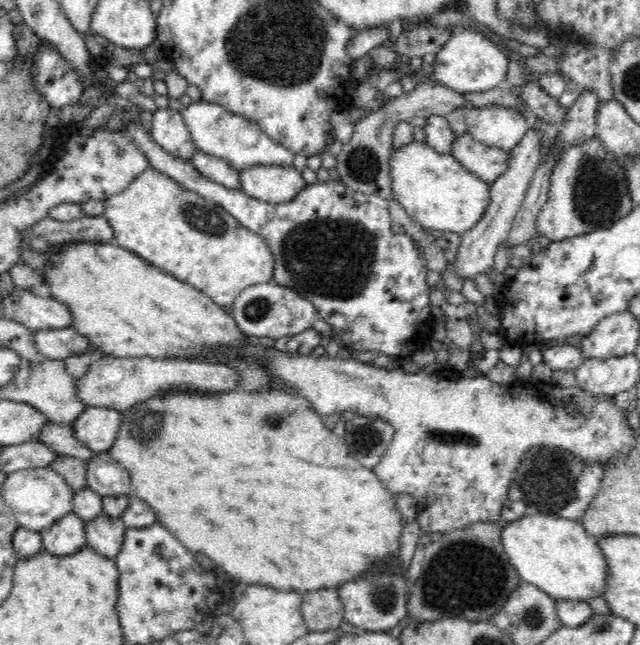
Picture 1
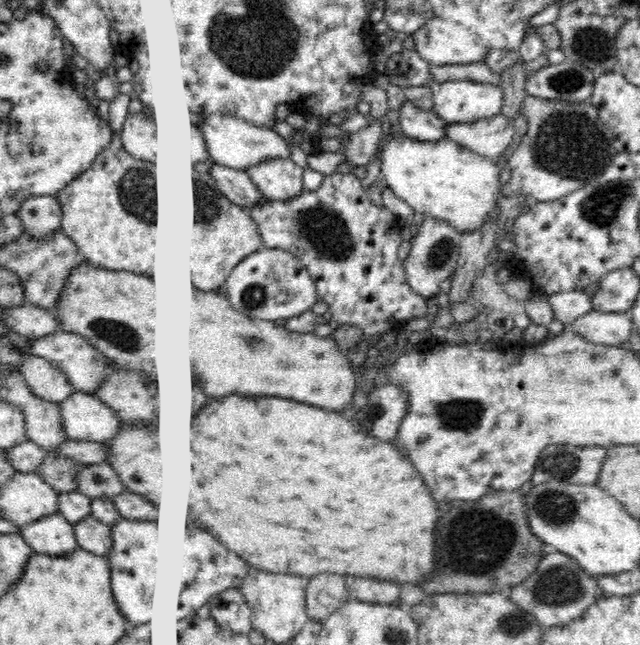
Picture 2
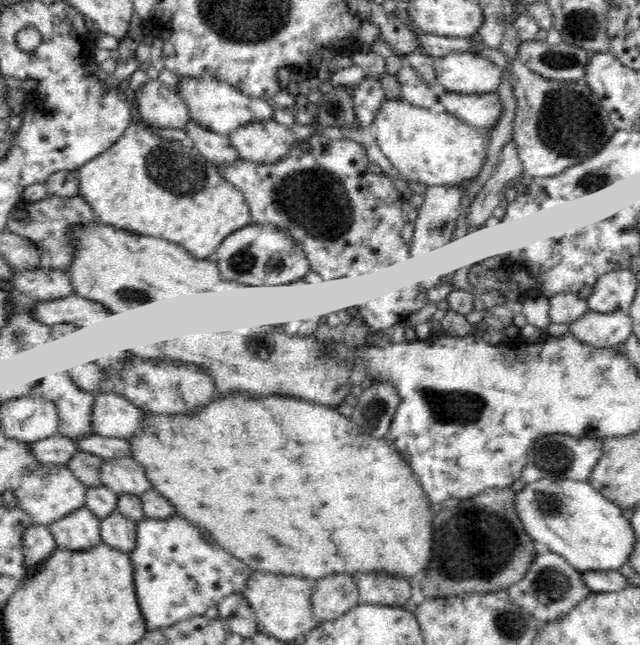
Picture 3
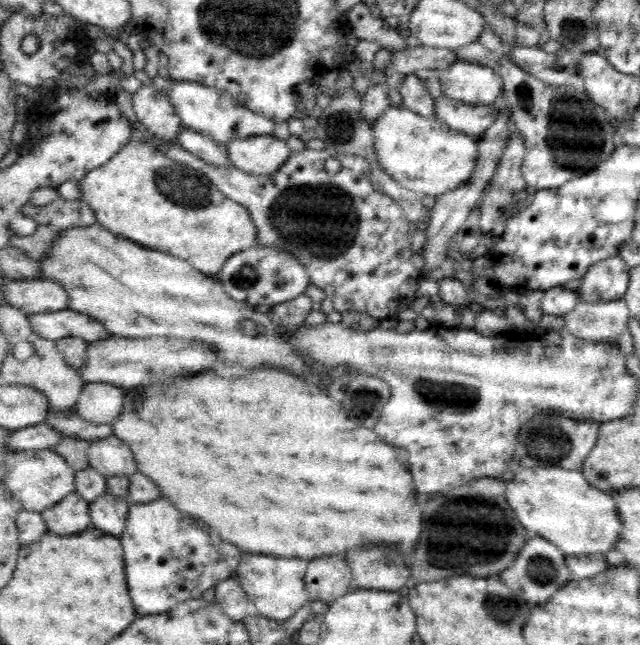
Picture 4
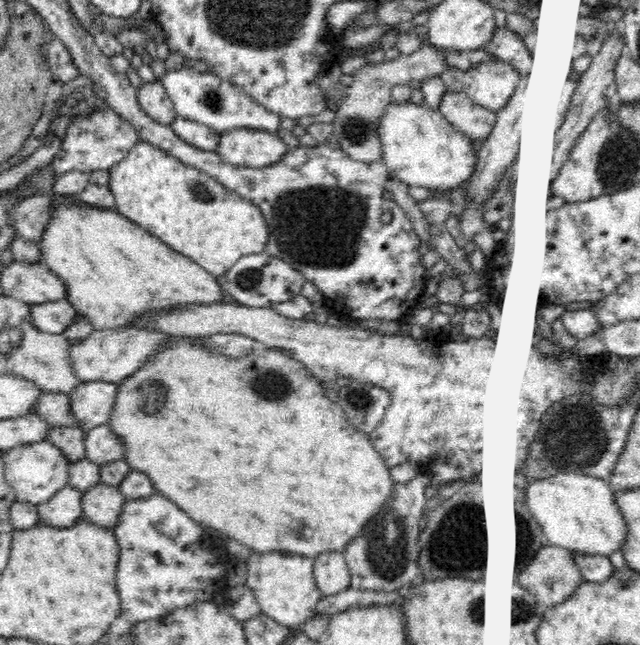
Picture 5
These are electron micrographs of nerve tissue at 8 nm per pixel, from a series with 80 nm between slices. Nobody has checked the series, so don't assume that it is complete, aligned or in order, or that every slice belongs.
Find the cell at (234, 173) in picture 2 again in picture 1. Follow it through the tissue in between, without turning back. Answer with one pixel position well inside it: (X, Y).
(218, 170)

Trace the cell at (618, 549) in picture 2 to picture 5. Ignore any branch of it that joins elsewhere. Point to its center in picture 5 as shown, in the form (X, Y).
(579, 514)

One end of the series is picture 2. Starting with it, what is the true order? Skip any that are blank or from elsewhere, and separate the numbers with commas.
2, 3, 4, 1, 5

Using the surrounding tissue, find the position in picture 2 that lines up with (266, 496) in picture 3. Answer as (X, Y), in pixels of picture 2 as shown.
(258, 493)

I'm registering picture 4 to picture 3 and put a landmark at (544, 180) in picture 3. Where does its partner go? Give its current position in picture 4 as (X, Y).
(548, 191)

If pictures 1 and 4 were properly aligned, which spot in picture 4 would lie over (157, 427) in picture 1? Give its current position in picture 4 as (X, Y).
(150, 402)

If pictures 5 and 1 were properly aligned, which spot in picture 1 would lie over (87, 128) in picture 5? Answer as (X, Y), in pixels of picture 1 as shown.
(87, 155)

